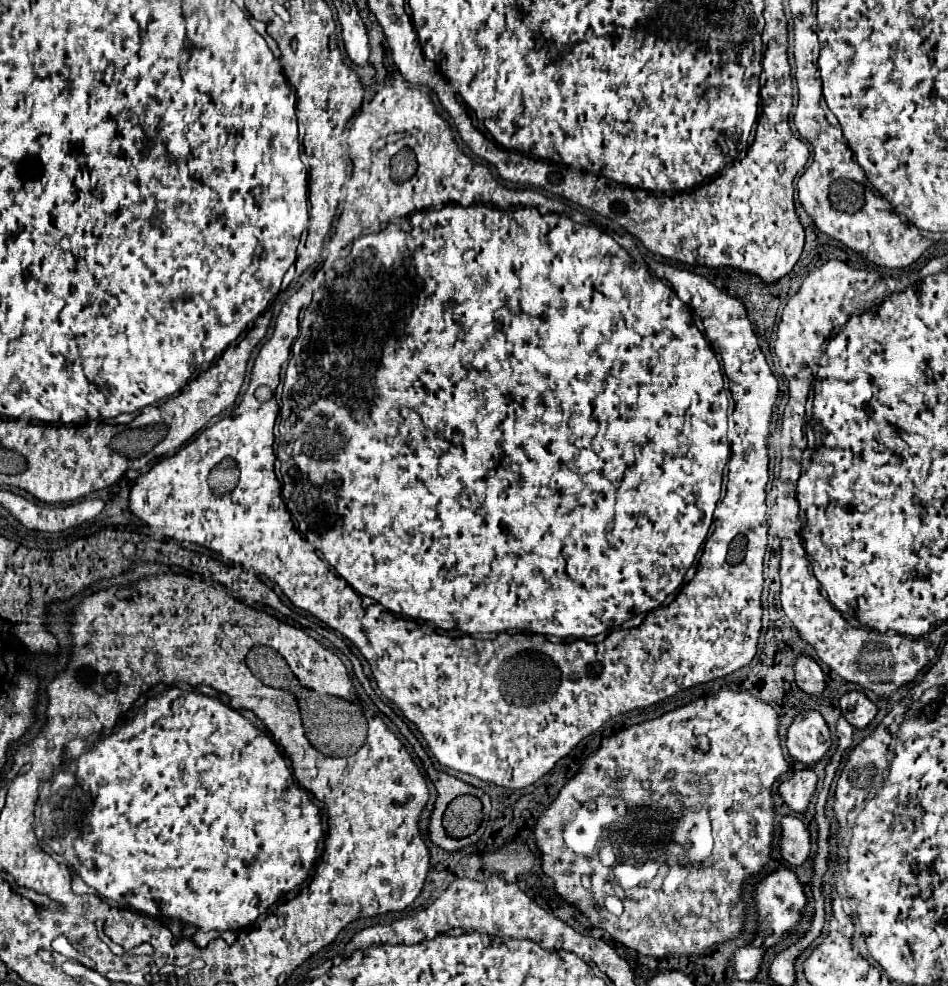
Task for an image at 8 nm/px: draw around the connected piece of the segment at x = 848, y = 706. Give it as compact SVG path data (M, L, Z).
M849 691L841 699L841 713L849 719L849 723L857 729L863 729L869 725L869 721L877 715L877 707L863 691Z

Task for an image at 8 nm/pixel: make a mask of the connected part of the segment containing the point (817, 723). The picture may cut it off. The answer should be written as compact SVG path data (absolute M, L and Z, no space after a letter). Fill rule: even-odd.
M803 711L795 715L787 729L787 749L791 757L811 767L831 745L831 735L819 711Z

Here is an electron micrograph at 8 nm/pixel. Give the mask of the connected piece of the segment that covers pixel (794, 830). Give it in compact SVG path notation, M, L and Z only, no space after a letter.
M785 815L781 821L781 839L779 839L781 857L793 867L801 865L811 853L809 831L803 821L795 815Z

